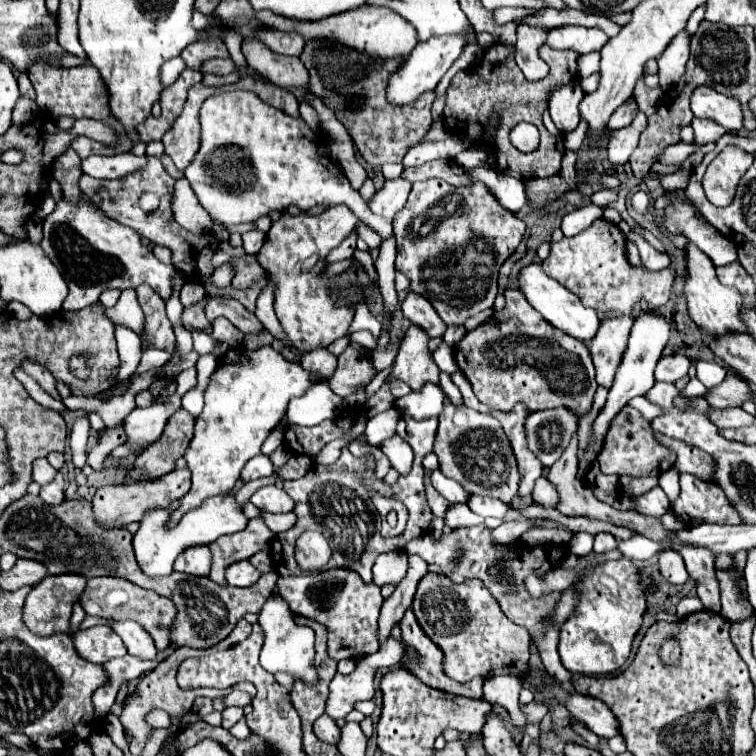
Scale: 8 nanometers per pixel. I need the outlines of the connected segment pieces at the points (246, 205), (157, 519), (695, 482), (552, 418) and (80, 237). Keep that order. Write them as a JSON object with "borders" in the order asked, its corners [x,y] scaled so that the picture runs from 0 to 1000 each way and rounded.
{"borders":[[[[304,119],[294,124],[275,127],[265,143],[265,198],[259,201],[251,220],[243,225],[259,262],[280,286],[299,299],[317,296],[317,294],[336,294],[360,278],[378,278],[381,272],[394,272],[397,278],[407,278],[415,272],[444,272],[458,270],[468,278],[468,283],[481,291],[492,304],[497,304],[505,315],[519,312],[519,294],[495,286],[489,275],[476,262],[474,251],[463,246],[463,238],[455,228],[442,217],[434,206],[421,204],[421,175],[405,164],[399,153],[386,156],[384,151],[373,151],[362,140],[354,140],[341,124],[331,119]]],[[[310,648],[299,656],[283,656],[275,659],[265,672],[251,675],[241,683],[241,688],[235,690],[235,696],[230,696],[228,701],[220,701],[217,693],[225,683],[225,677],[235,669],[235,664],[228,664],[222,672],[214,675],[198,675],[188,688],[185,688],[185,701],[177,706],[177,733],[183,741],[183,749],[188,751],[188,757],[198,765],[206,762],[222,762],[228,757],[228,746],[233,741],[233,735],[246,725],[246,722],[259,722],[259,720],[278,720],[280,714],[286,714],[288,709],[296,706],[310,706],[325,698],[328,685],[323,683],[323,677],[317,675],[317,669],[310,661]]],[[[899,627],[899,656],[892,664],[892,677],[913,693],[976,693],[979,683],[968,675],[958,651],[942,638],[931,638],[915,627]]],[[[730,540],[704,545],[696,558],[696,587],[709,601],[717,616],[728,619],[751,590],[757,571],[762,569],[762,553],[749,540]]],[[[82,262],[82,265],[74,267],[71,280],[63,283],[56,296],[58,296],[58,315],[56,315],[53,325],[63,336],[63,341],[69,341],[69,349],[82,360],[82,365],[85,365],[90,381],[93,381],[93,386],[90,386],[90,392],[82,402],[82,407],[87,413],[90,410],[108,410],[108,407],[124,402],[130,397],[130,392],[143,381],[167,384],[167,381],[183,381],[185,376],[196,376],[217,397],[225,394],[230,352],[220,352],[212,344],[206,344],[201,331],[196,325],[188,325],[185,312],[180,307],[175,307],[169,299],[143,288],[122,267],[106,265],[106,267],[101,267],[101,272],[95,272],[95,267],[85,267],[85,262]]]]}

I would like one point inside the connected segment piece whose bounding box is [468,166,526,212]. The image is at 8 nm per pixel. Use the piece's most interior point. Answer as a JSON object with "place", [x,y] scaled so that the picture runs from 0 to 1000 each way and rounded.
{"place":[672,253]}

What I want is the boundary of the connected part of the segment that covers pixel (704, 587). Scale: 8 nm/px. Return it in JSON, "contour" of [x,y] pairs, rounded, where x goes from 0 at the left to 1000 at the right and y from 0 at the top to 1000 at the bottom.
{"contour":[[[892,717],[892,725],[902,733],[907,743],[907,754],[913,765],[921,770],[923,791],[931,799],[931,807],[951,811],[954,807],[952,770],[947,767],[944,733],[931,725],[907,722],[902,717]]]}

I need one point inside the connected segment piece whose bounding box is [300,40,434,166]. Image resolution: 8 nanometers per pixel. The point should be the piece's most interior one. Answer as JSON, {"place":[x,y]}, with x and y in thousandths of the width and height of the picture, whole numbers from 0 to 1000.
{"place":[507,176]}

